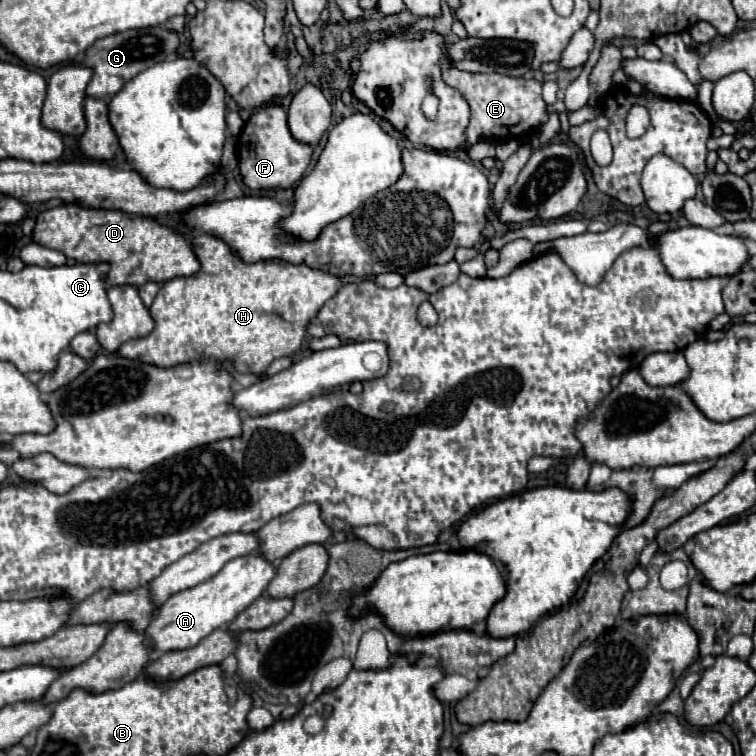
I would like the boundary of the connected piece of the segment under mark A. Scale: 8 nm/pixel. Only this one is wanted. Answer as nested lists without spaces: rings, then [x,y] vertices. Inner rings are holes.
[[[251,553],[247,557],[237,557],[229,561],[215,577],[191,589],[171,595],[161,605],[161,609],[157,609],[157,617],[153,617],[153,625],[145,629],[145,637],[149,637],[149,645],[153,645],[155,653],[189,649],[197,645],[213,629],[223,629],[245,607],[249,607],[257,597],[261,597],[273,577],[275,577],[275,565],[265,561],[261,555]]]

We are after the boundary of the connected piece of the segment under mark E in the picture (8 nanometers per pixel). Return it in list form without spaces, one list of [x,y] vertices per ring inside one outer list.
[[[457,67],[445,69],[445,83],[459,89],[465,99],[469,101],[470,119],[467,127],[467,141],[469,145],[479,141],[507,141],[511,137],[521,137],[527,131],[541,127],[547,123],[547,111],[545,101],[541,99],[541,83],[535,79],[522,77],[497,77],[495,73],[489,75],[477,75],[477,73],[465,73]]]

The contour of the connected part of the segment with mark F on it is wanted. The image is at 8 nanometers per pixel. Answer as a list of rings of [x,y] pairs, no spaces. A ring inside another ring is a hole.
[[[281,105],[259,107],[257,113],[245,123],[243,131],[237,137],[235,147],[237,147],[239,171],[241,171],[243,183],[249,189],[265,189],[265,191],[293,187],[307,171],[311,163],[311,153],[313,153],[313,147],[299,143],[291,137],[287,127],[287,113]],[[247,141],[251,141],[251,147],[255,145],[251,151]]]

